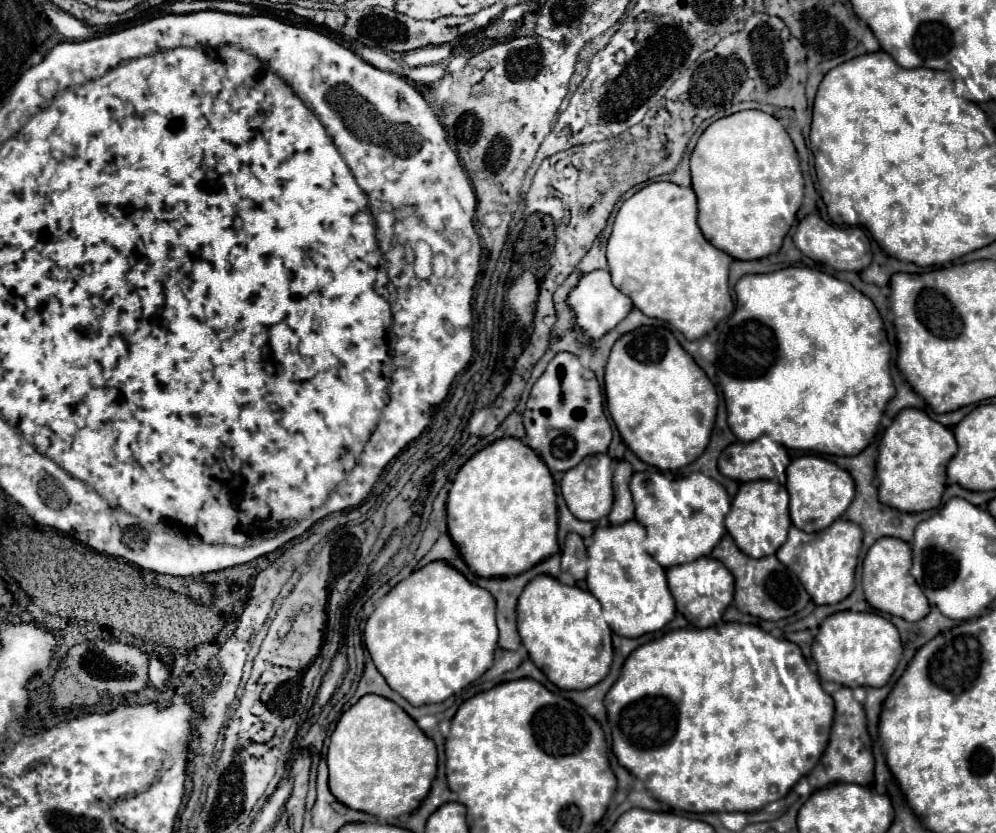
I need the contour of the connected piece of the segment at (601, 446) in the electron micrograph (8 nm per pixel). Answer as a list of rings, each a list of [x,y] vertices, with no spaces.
[[[560,352],[532,386],[524,412],[528,446],[540,454],[552,472],[566,472],[588,454],[608,450],[612,428],[604,414],[604,396],[594,372],[580,364],[576,354]]]

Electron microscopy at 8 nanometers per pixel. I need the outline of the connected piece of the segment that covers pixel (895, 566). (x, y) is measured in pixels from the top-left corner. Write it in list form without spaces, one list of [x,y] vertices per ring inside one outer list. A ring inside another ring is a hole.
[[[884,536],[884,538],[876,540],[874,546],[868,550],[862,566],[864,566],[862,588],[864,588],[866,600],[872,608],[888,612],[892,616],[900,616],[910,622],[922,620],[930,612],[928,598],[924,596],[924,592],[920,590],[920,586],[916,584],[916,580],[910,574],[912,552],[910,552],[908,542],[904,542],[900,538],[892,538],[892,536]]]

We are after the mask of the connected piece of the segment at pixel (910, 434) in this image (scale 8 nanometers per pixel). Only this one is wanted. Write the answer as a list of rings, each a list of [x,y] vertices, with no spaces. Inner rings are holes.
[[[906,408],[886,428],[876,462],[880,502],[902,512],[924,512],[940,506],[946,488],[946,466],[956,454],[954,432],[934,422],[924,410]]]

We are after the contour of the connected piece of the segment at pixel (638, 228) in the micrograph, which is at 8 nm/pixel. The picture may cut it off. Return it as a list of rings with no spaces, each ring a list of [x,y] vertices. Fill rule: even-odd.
[[[652,182],[638,190],[634,196],[622,202],[616,218],[612,236],[608,238],[608,266],[612,284],[630,296],[634,306],[650,318],[670,322],[688,340],[702,338],[722,318],[732,314],[732,296],[728,290],[728,268],[732,258],[714,248],[700,232],[696,222],[696,194],[692,188],[682,188],[674,182]]]

